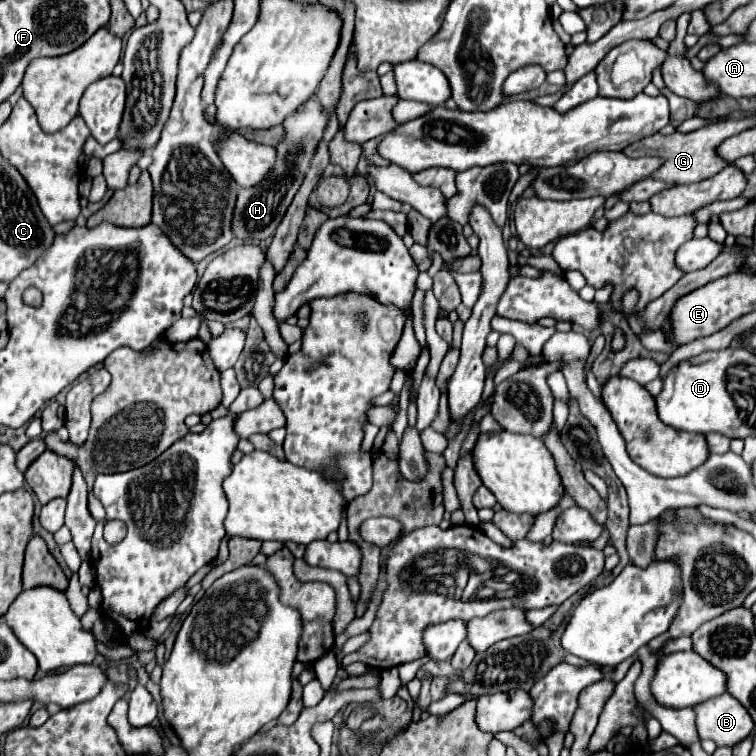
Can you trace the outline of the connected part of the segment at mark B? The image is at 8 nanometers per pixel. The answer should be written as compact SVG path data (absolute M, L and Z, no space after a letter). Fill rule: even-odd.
M727 692L695 706L695 712L699 738L709 738L717 746L733 748L755 730L755 722L751 720L747 708L743 708L743 704Z

